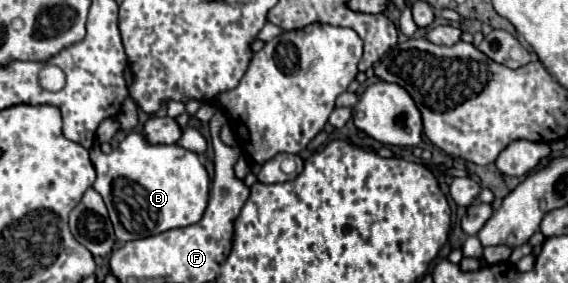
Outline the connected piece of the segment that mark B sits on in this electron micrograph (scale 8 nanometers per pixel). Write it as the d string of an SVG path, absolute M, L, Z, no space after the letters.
M129 133L111 153L91 147L97 179L95 191L103 197L119 241L143 239L169 229L187 227L201 219L207 207L209 173L193 151L179 145L149 145L141 133Z

